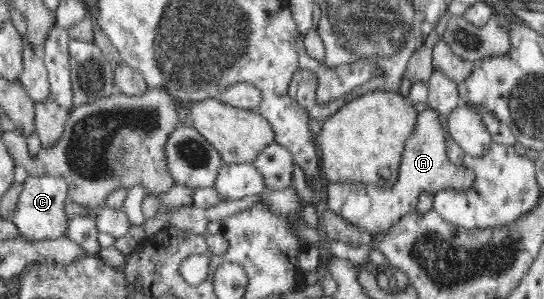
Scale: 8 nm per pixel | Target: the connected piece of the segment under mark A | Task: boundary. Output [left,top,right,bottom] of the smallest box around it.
[326,108,475,235]

